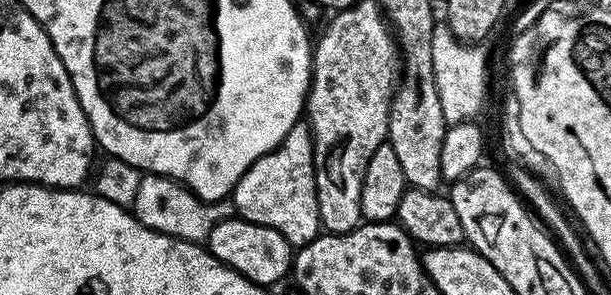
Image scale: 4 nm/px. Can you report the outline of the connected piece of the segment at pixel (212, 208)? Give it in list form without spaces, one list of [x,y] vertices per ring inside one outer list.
[[[146,173],[142,175],[140,185],[136,190],[132,212],[137,221],[144,223],[144,227],[152,231],[160,231],[164,235],[181,241],[206,243],[209,242],[216,223],[224,223],[230,217],[235,216],[236,210],[233,200],[205,201],[196,196],[181,181],[161,177],[159,173]]]

